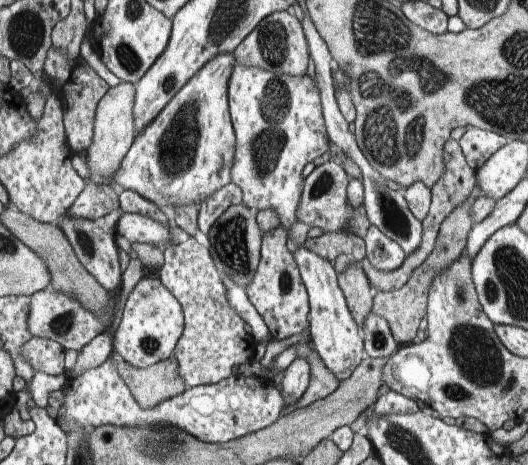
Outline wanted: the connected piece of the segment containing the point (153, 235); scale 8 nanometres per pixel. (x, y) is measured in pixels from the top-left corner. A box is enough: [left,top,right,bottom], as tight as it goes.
[115,214,172,250]

